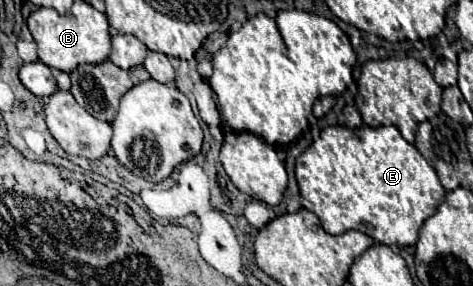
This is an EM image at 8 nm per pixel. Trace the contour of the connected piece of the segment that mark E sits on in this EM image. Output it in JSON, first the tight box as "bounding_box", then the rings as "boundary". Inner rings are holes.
{"bounding_box":[296,125,444,247],"boundary":[[[362,125],[358,129],[348,127],[326,127],[298,159],[296,159],[296,179],[300,187],[302,207],[316,213],[324,231],[330,235],[342,235],[346,231],[362,231],[378,243],[392,247],[412,247],[418,241],[418,231],[432,213],[444,201],[444,187],[438,181],[436,171],[428,165],[428,161],[418,153],[414,145],[410,145],[400,131],[390,127],[368,127]]]}

